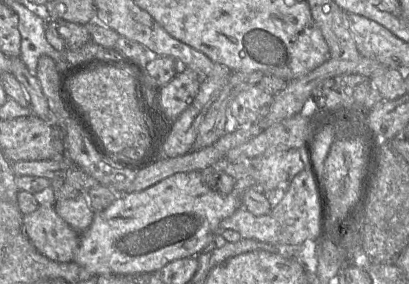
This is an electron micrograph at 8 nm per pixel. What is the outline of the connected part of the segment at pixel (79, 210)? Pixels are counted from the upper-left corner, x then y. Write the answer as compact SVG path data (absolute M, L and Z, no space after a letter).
M79 193L65 200L57 200L53 206L57 214L80 235L92 223L94 212L89 205L86 193Z

